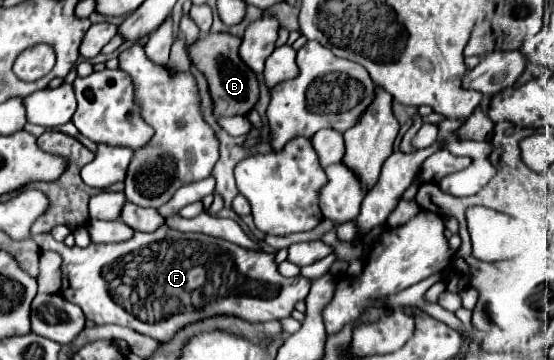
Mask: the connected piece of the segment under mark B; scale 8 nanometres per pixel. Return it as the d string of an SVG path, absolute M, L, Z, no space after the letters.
M208 33L202 35L198 41L194 41L192 45L186 45L192 65L208 81L214 115L226 115L226 117L246 115L258 101L256 75L238 57L238 47L240 47L240 37L234 37L230 33Z

